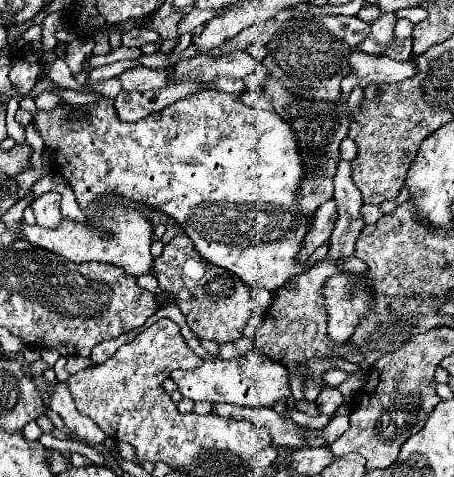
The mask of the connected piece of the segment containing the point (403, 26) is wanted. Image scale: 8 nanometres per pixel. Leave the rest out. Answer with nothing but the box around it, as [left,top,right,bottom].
[394,19,414,39]

